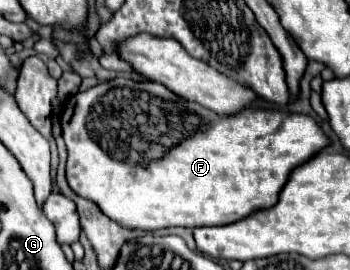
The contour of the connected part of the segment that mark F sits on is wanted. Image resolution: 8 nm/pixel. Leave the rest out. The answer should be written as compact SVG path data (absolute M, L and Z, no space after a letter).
M117 77L107 83L95 85L87 91L81 91L75 97L69 97L63 103L63 107L65 109L61 111L61 131L63 131L63 139L67 143L67 153L69 153L67 181L69 181L71 189L75 193L79 193L81 197L89 197L91 201L95 201L99 205L99 209L107 217L113 217L117 223L131 227L131 229L145 229L145 231L155 231L155 229L163 229L163 227L225 225L225 223L241 221L255 211L269 209L279 201L279 193L285 187L291 171L295 167L299 167L301 163L307 163L319 151L323 151L325 147L331 145L329 137L321 131L321 127L317 125L317 121L311 115L289 113L289 111L281 111L281 109L255 109L255 107L245 107L245 109L241 109L241 113L235 113L235 115L217 115L217 113L201 107L195 101L187 101L187 99L175 95L173 91L169 91L167 87L163 87L161 83L155 83L155 81L135 81L135 79Z

